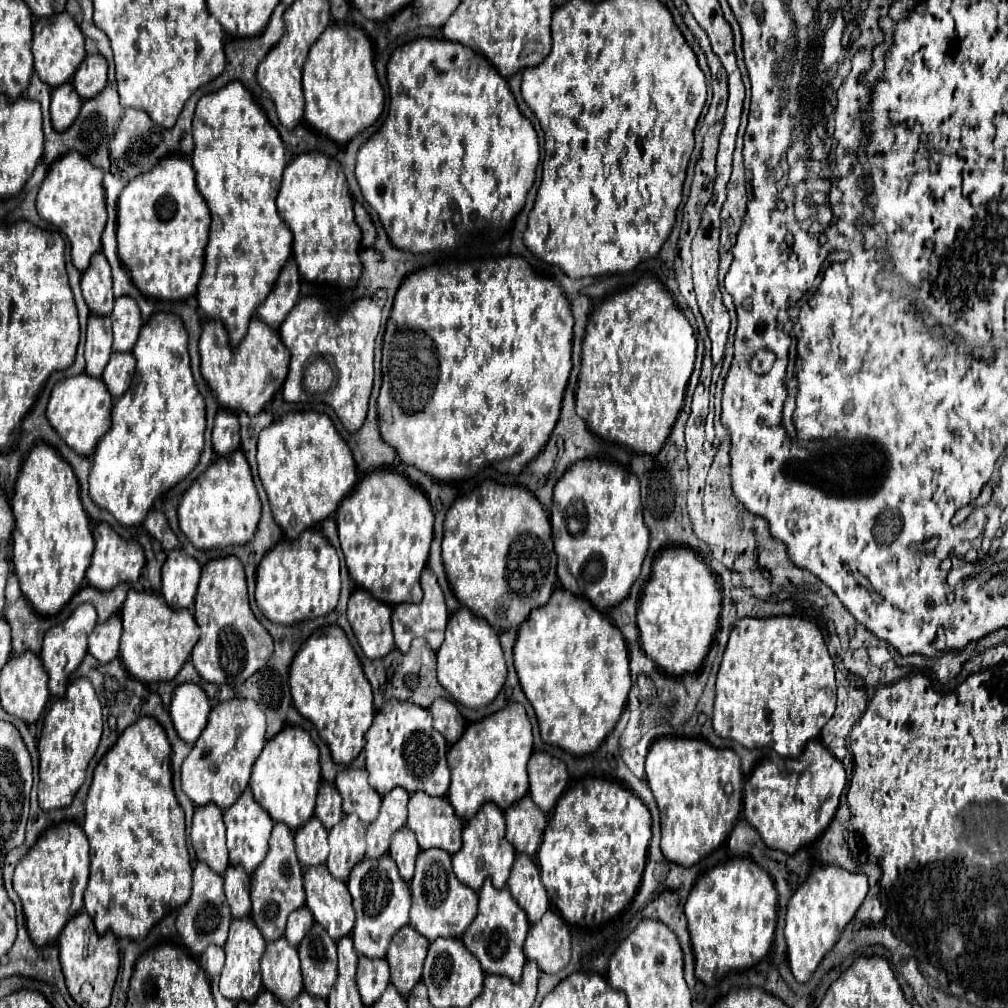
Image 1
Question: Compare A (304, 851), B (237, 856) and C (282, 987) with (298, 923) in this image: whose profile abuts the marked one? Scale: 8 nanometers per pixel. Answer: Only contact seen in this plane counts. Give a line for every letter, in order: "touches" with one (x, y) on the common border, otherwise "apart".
A: apart
B: apart
C: touches (288, 942)

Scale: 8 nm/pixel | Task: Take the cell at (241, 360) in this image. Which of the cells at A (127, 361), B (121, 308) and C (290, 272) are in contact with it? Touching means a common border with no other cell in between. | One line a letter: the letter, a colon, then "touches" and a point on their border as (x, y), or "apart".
A: apart
B: apart
C: touches (266, 323)

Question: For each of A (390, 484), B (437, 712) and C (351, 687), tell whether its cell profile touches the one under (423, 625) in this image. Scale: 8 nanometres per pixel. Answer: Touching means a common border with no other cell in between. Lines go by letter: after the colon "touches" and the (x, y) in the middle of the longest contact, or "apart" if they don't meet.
A: touches (422, 591)
B: apart
C: apart

